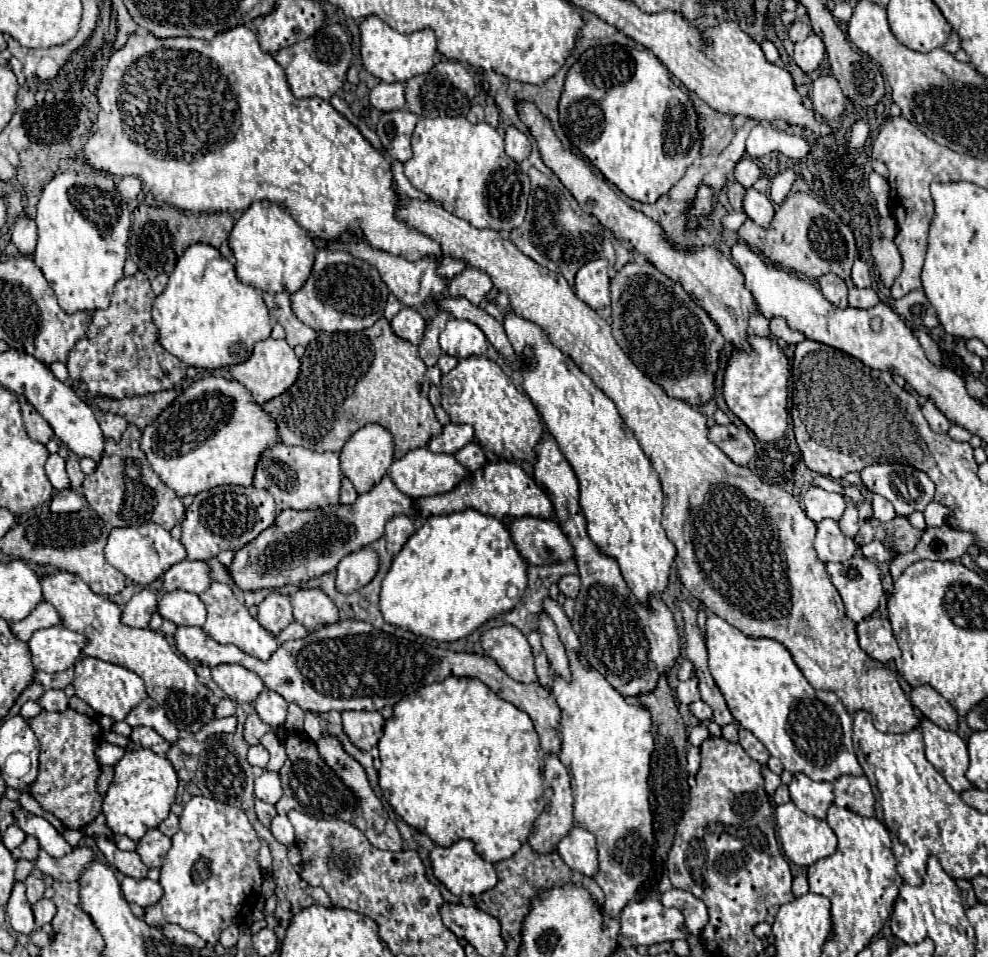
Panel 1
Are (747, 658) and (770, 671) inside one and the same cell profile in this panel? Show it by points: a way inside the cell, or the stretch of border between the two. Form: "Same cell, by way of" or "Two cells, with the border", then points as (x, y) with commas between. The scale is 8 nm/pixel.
Same cell, by way of (758, 659)

